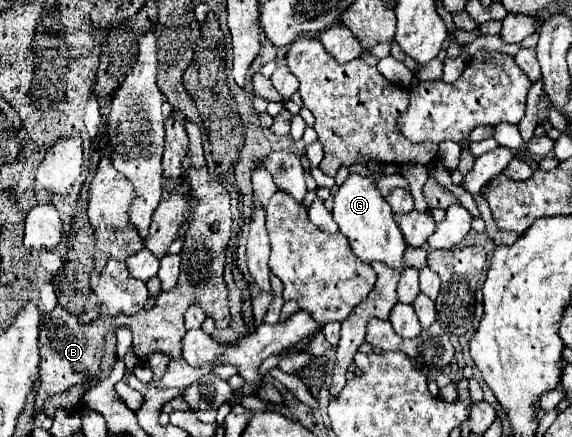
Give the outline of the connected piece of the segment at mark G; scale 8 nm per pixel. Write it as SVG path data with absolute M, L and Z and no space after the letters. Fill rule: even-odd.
M349 174L349 178L339 186L335 198L333 198L333 220L339 224L339 230L347 236L351 252L357 260L371 264L371 262L383 262L395 272L403 272L403 252L407 248L403 234L399 226L393 220L391 206L385 202L385 198L377 192L375 180L365 178L359 174Z

